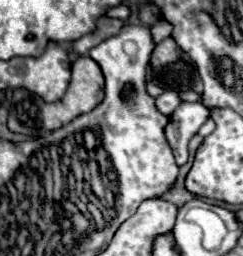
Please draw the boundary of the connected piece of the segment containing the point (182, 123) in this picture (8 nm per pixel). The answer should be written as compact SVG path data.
M183 102L169 116L165 136L167 136L167 142L171 144L173 156L179 166L187 162L187 156L189 156L187 144L191 136L197 134L197 130L207 120L207 116L209 116L209 110L201 102Z

